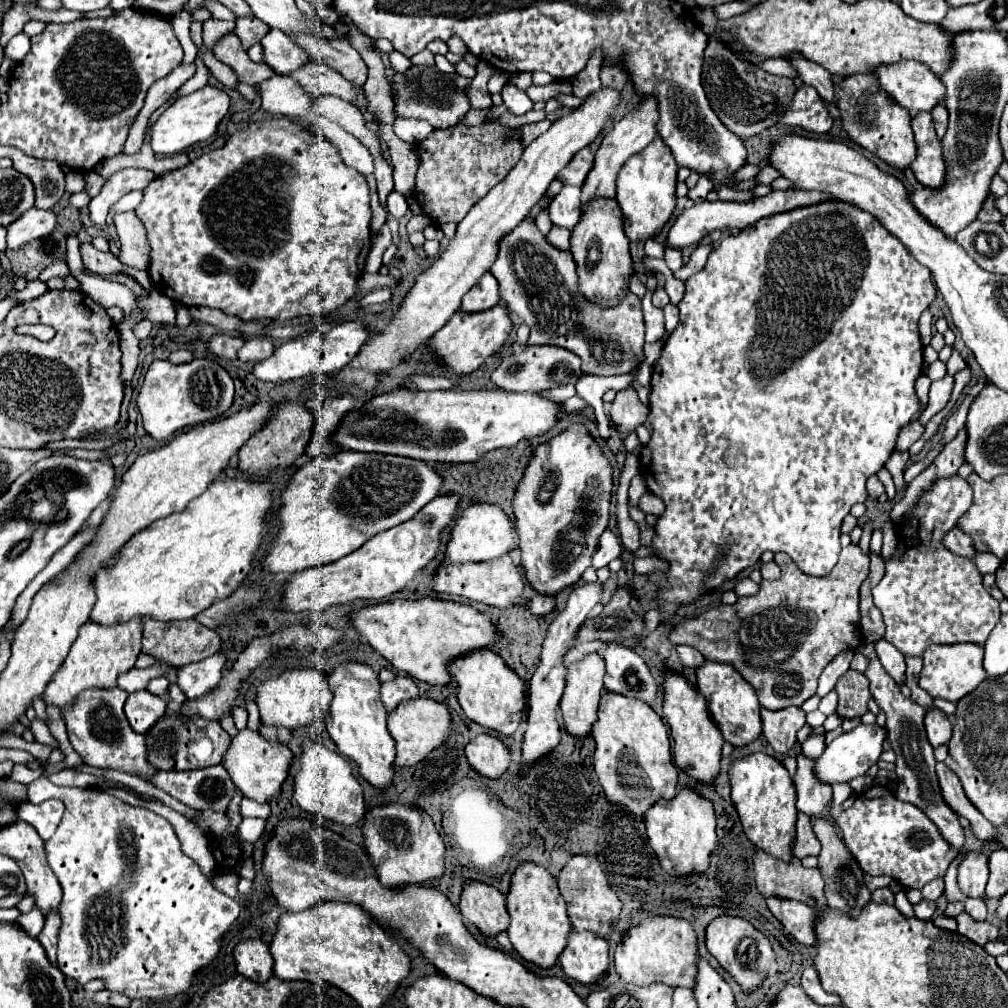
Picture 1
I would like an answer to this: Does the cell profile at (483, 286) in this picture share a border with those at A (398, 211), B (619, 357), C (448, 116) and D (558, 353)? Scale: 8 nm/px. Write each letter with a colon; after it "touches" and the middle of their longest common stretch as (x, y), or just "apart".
A: apart
B: touches (497, 282)
C: apart
D: apart

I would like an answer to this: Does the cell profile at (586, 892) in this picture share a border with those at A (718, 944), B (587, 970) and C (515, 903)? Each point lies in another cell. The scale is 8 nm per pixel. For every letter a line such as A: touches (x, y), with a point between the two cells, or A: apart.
A: apart
B: touches (590, 931)
C: touches (560, 892)

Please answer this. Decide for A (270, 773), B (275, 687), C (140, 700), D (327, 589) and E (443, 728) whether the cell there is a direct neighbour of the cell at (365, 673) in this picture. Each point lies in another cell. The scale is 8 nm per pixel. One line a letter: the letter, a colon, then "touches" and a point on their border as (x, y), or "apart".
A: apart
B: touches (331, 691)
C: apart
D: apart
E: touches (393, 739)

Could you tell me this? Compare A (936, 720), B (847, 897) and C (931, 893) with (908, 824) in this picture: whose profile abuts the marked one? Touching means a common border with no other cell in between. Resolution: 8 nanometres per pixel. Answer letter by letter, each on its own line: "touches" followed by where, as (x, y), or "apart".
A: apart
B: touches (847, 846)
C: touches (930, 880)

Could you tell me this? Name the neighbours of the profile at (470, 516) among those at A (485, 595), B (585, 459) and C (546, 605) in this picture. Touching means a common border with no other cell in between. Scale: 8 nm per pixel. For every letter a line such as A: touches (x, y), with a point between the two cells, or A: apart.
A: touches (476, 561)
B: touches (517, 532)
C: apart

